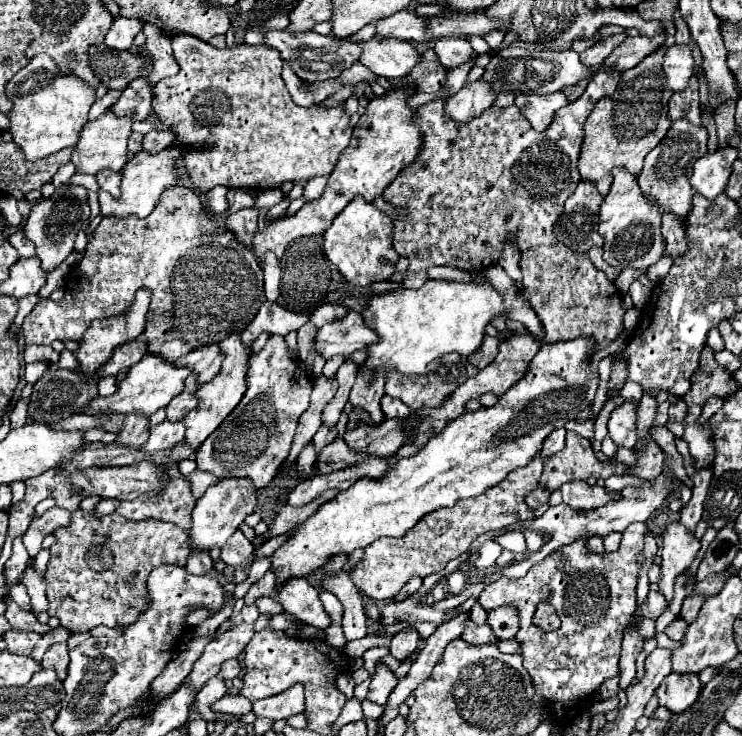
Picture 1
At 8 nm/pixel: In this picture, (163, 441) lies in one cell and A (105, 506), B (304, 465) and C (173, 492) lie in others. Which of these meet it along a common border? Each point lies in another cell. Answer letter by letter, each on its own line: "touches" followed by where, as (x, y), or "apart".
A: apart
B: apart
C: apart

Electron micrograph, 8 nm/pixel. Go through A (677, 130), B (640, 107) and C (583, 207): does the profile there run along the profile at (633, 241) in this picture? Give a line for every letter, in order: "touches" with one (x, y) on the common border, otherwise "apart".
A: touches (647, 197)
B: touches (612, 176)
C: touches (597, 222)

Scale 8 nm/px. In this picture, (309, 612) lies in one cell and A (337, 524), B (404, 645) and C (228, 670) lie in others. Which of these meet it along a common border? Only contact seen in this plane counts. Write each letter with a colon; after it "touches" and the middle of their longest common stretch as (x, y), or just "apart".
A: touches (291, 578)
B: apart
C: apart

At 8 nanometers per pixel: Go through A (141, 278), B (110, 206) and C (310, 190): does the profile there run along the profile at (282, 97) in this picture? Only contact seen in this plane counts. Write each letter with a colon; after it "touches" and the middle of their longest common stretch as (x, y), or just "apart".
A: touches (197, 192)
B: touches (182, 149)
C: touches (317, 176)

